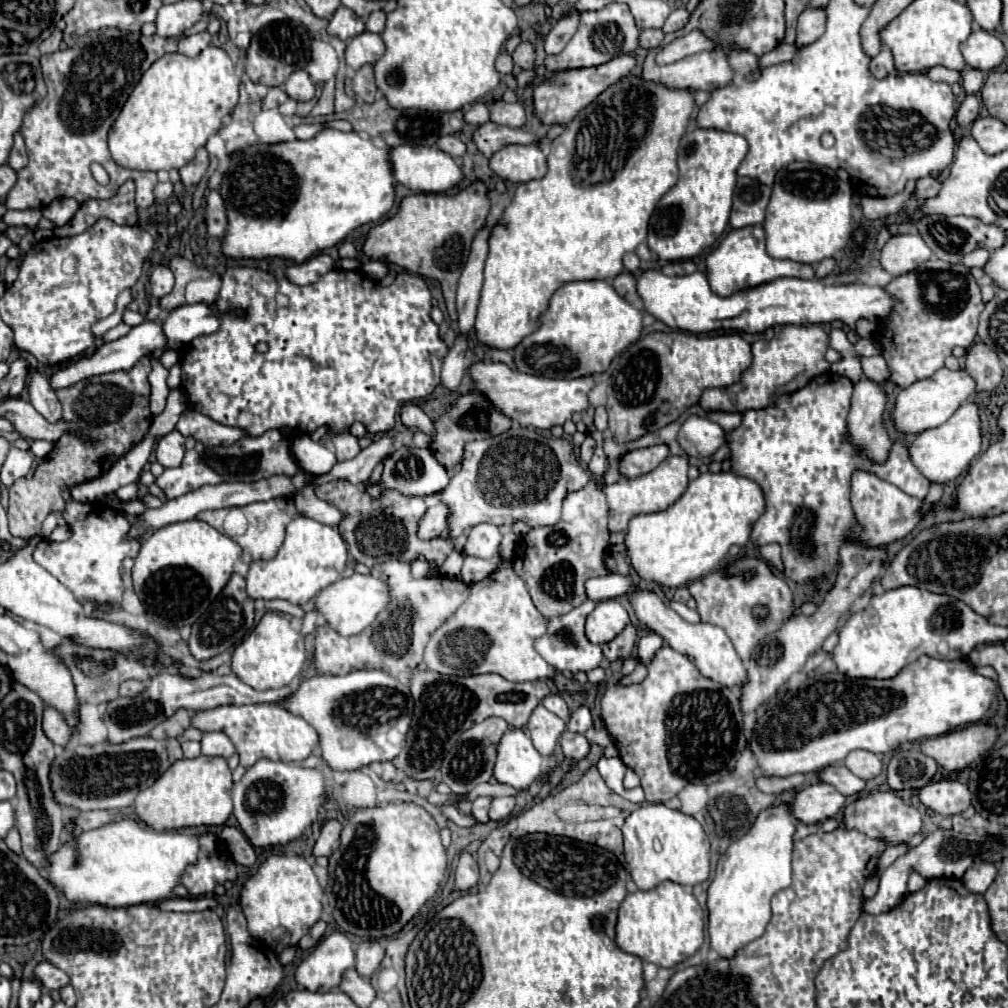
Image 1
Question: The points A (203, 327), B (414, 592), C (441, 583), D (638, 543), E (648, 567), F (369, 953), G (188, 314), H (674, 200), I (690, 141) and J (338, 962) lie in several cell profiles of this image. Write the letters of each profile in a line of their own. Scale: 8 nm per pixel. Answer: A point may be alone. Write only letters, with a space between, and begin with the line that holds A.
A G
B C
D E
F
H I
J

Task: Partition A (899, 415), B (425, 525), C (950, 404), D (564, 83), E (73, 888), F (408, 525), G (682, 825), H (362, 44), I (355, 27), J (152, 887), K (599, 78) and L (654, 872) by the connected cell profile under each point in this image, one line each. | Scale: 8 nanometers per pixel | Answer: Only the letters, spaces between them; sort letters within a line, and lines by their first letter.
A C
B
D K
E J
F
G L
H
I

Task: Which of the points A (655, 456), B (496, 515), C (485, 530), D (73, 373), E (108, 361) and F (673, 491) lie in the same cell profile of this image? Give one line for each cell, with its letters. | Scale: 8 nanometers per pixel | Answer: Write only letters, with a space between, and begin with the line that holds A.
A
B
C
D E
F

